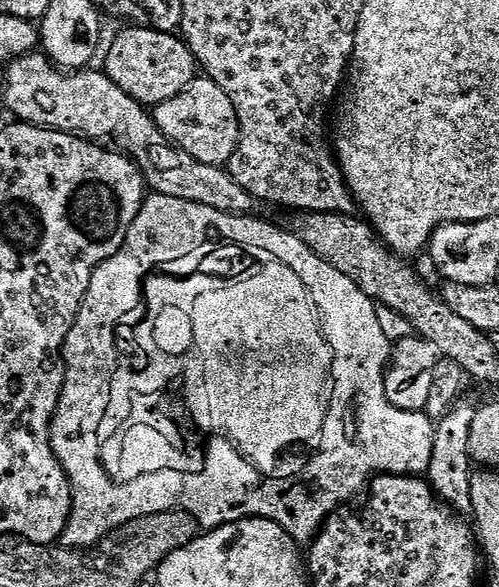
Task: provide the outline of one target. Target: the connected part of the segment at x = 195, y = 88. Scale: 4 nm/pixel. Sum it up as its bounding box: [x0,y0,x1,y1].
[152,78,244,166]

